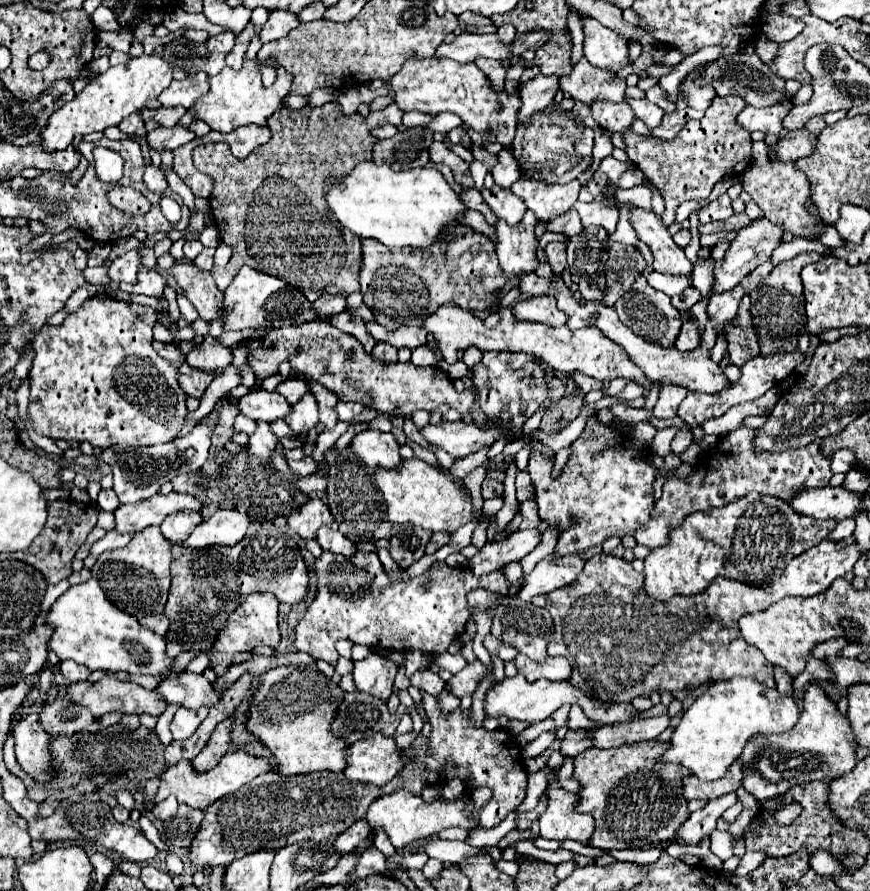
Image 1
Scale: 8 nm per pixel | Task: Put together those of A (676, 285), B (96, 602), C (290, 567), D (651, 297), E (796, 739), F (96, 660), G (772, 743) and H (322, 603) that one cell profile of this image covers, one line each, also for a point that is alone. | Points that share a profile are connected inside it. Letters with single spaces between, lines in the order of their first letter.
A
B F
C
D
E G
H

